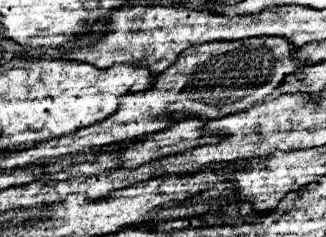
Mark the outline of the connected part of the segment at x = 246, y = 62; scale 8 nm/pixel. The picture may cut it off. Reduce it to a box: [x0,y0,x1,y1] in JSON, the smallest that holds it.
[22,36,302,166]

